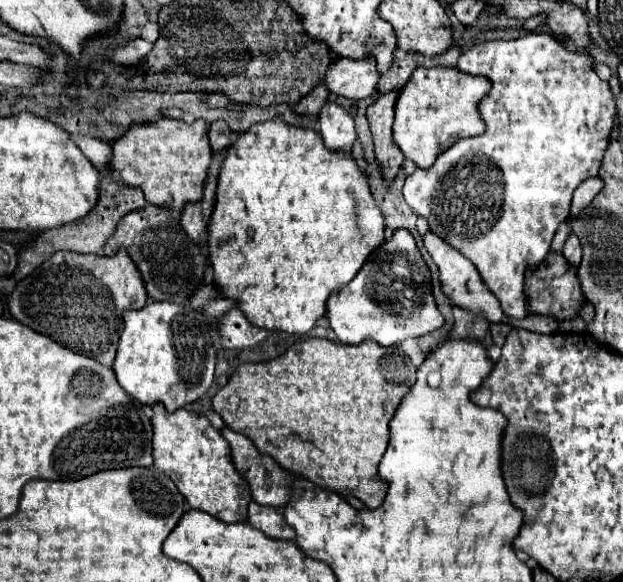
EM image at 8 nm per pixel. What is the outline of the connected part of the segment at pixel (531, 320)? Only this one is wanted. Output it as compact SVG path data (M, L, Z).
M527 315L523 321L507 319L507 325L523 327L529 331L539 331L539 333L555 333L559 327L559 323L553 317L543 317L543 315Z

